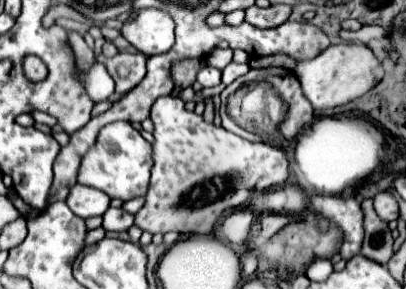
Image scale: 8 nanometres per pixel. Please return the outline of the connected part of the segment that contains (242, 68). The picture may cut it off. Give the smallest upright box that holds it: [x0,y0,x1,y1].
[222,63,250,85]

